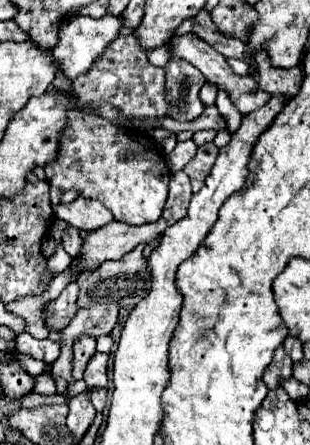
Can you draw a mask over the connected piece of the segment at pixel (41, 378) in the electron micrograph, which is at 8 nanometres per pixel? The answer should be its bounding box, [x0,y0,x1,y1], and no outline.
[33,373,57,395]

